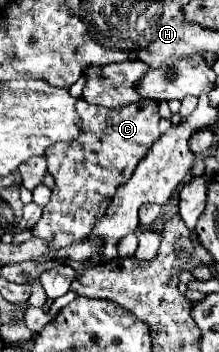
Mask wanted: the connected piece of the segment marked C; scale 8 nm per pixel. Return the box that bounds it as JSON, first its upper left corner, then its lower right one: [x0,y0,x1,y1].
[32,99,160,265]

